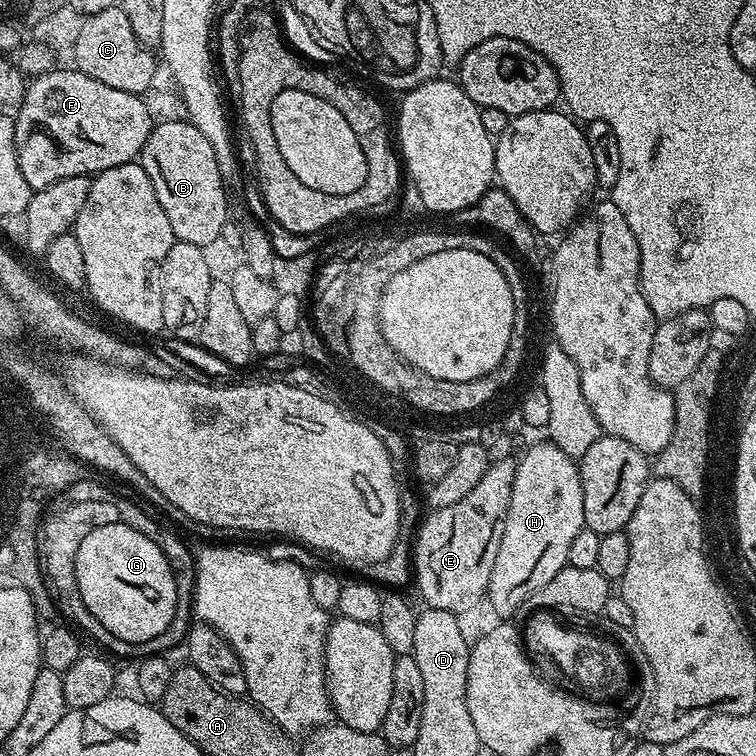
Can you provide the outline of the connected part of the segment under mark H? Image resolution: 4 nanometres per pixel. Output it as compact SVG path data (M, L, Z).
M543 443L534 445L524 457L519 457L516 465L508 517L486 593L487 603L492 603L500 618L512 618L519 604L527 605L538 589L565 568L570 542L586 527L579 463L558 450L556 444Z

